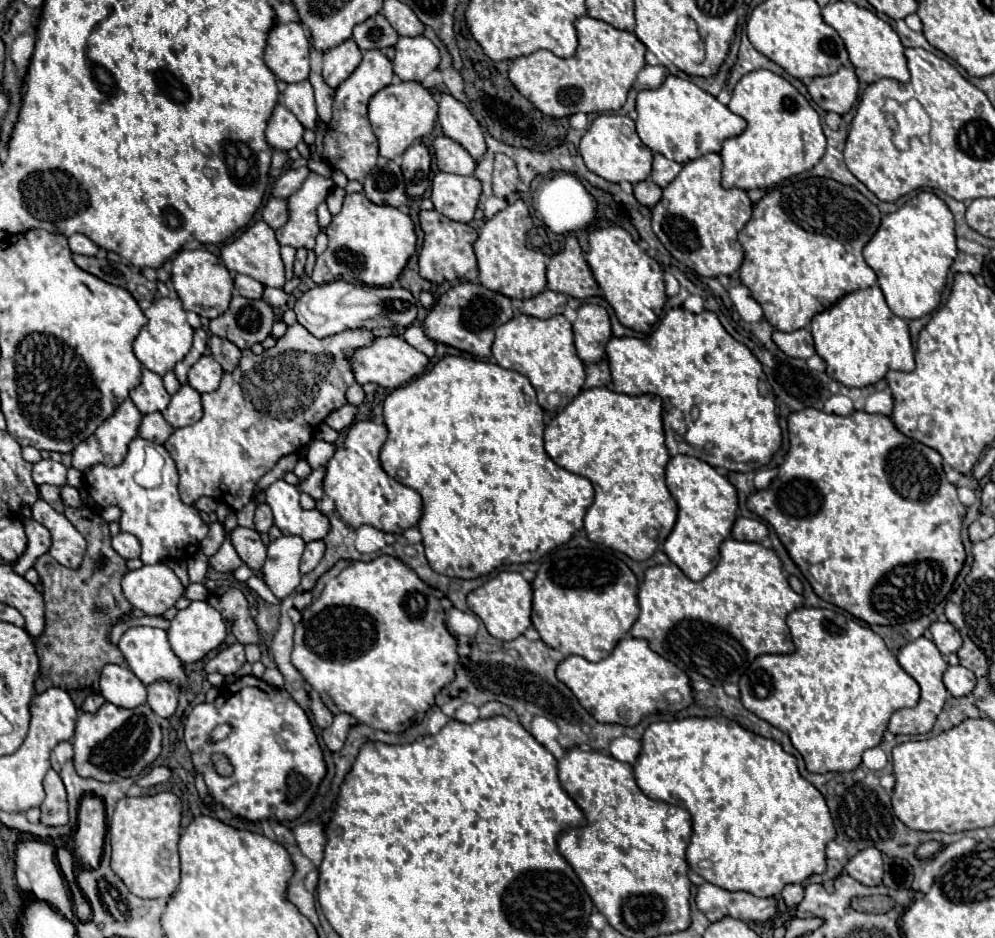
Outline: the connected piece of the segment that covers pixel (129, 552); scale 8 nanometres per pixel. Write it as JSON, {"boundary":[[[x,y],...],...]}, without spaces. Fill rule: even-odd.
{"boundary":[[[118,533],[112,537],[112,547],[116,553],[120,553],[124,559],[134,559],[140,557],[140,543],[134,535],[130,533]]]}

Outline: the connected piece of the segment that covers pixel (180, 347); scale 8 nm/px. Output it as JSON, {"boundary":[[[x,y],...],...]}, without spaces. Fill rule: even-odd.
{"boundary":[[[160,297],[160,299],[152,301],[152,305],[144,311],[144,315],[148,317],[148,323],[142,327],[142,331],[134,339],[132,349],[134,349],[134,355],[138,357],[138,361],[146,369],[150,369],[158,375],[164,375],[166,371],[172,371],[174,365],[180,359],[184,359],[184,355],[190,351],[194,329],[186,321],[186,311],[184,311],[180,299]]]}

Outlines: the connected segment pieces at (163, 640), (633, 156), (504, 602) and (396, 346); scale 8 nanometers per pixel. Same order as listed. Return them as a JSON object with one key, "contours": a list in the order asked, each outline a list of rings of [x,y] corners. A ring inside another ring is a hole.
{"contours":[[[[130,627],[122,633],[120,637],[120,643],[118,643],[118,649],[122,651],[128,667],[132,669],[132,673],[144,683],[144,685],[150,685],[154,683],[156,679],[168,679],[172,685],[176,687],[182,687],[186,683],[186,675],[184,675],[184,669],[182,669],[182,663],[180,659],[174,655],[174,651],[170,649],[170,643],[168,643],[168,637],[166,637],[166,631],[164,629],[156,629],[156,627]]],[[[598,115],[580,139],[578,149],[586,167],[612,183],[628,181],[636,185],[644,181],[652,169],[652,151],[640,141],[634,121],[628,115]]],[[[500,571],[496,577],[488,579],[484,585],[470,591],[466,601],[468,601],[468,607],[472,609],[472,613],[482,619],[482,623],[486,625],[488,633],[494,639],[512,641],[512,639],[520,637],[532,625],[532,621],[530,621],[530,615],[532,615],[532,587],[520,573]]],[[[380,335],[372,341],[372,345],[354,349],[354,353],[350,357],[350,365],[352,365],[352,373],[354,373],[354,379],[358,385],[372,381],[382,387],[396,389],[396,387],[408,383],[410,379],[414,379],[416,375],[420,375],[428,365],[428,357],[424,353],[420,353],[418,349],[414,349],[410,343],[406,343],[406,339],[400,335],[386,335],[386,337]]]]}

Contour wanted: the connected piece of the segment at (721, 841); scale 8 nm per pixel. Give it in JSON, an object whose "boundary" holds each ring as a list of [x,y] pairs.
{"boundary":[[[684,717],[678,721],[656,721],[656,723],[646,727],[644,737],[642,737],[642,751],[632,767],[634,767],[634,777],[636,777],[638,787],[650,799],[666,801],[670,805],[680,805],[686,811],[690,811],[694,829],[692,829],[690,845],[686,849],[686,861],[688,861],[690,869],[700,877],[704,877],[708,883],[718,885],[718,887],[728,889],[728,891],[746,891],[746,893],[752,893],[756,897],[774,897],[774,895],[780,895],[780,891],[788,883],[802,883],[804,879],[808,879],[814,873],[824,873],[824,869],[826,869],[826,851],[824,849],[826,849],[826,843],[836,837],[832,817],[828,813],[828,807],[826,807],[822,793],[798,773],[796,757],[786,753],[780,743],[766,739],[766,737],[760,737],[756,733],[750,733],[728,717]]]}

